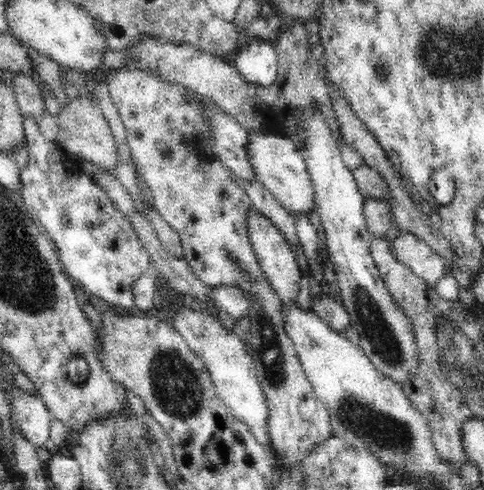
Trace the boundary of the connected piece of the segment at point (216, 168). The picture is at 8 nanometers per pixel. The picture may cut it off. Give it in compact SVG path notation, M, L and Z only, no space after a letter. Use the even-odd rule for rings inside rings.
M123 66L111 74L111 82L109 82L108 89L111 100L120 114L121 123L123 123L124 128L126 129L126 140L130 148L130 152L133 155L133 159L135 159L135 163L139 165L141 175L143 175L143 179L147 181L149 189L153 191L153 197L155 197L155 208L157 208L159 214L167 221L167 224L179 235L182 244L182 257L191 265L193 273L195 273L195 276L201 282L203 282L203 284L210 287L236 285L237 288L240 288L246 294L246 297L250 302L248 308L248 318L250 319L251 327L250 336L247 343L251 349L250 353L256 365L258 380L260 386L263 388L267 400L267 406L269 407L269 424L267 424L267 426L269 427L269 434L271 435L271 443L273 443L276 455L279 457L280 466L281 464L284 464L286 467L295 466L295 463L302 462L307 456L310 456L311 451L315 448L315 446L325 444L325 442L328 442L331 436L333 436L330 414L329 411L327 411L327 407L320 402L317 394L312 389L312 384L309 383L307 375L302 369L295 344L287 335L286 314L283 313L284 304L279 302L276 291L269 282L269 279L267 279L263 269L261 269L259 266L258 258L255 257L253 241L251 241L251 233L249 230L247 230L247 228L249 228L251 212L254 210L253 201L251 201L251 197L247 195L247 191L245 188L243 188L243 181L237 181L237 176L231 170L231 167L224 163L223 159L219 158L219 155L215 153L215 147L213 146L215 131L214 126L212 126L210 121L210 110L207 109L206 102L203 101L202 98L194 96L195 92L193 89L184 87L178 82L163 78L161 74L157 73L157 71L152 71L151 69Z

